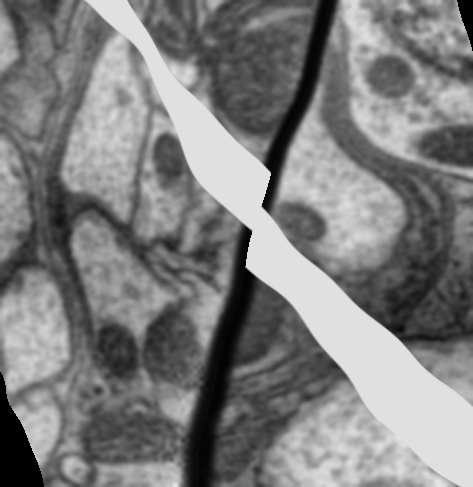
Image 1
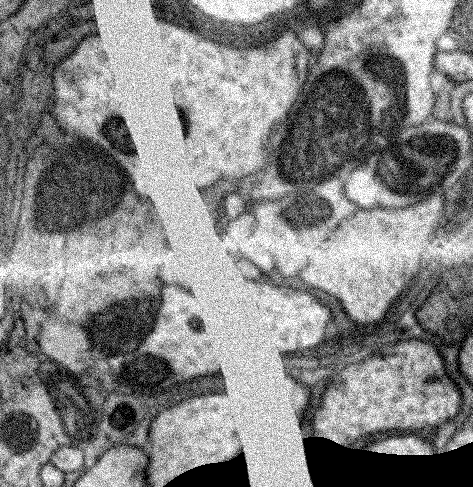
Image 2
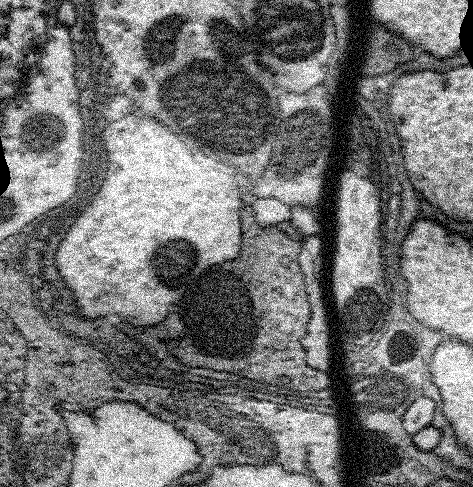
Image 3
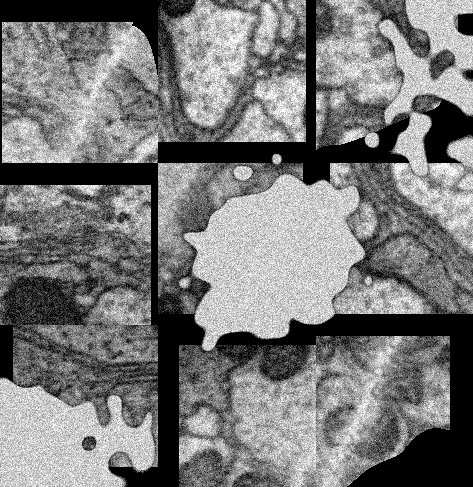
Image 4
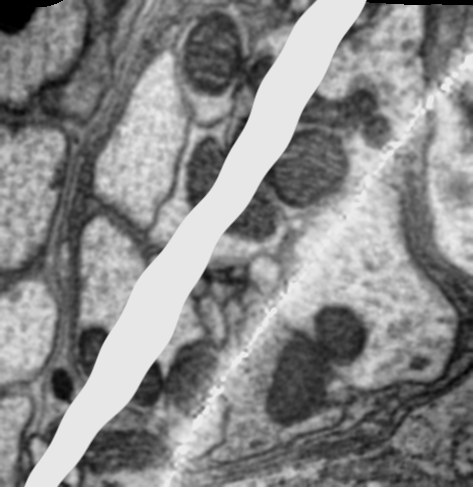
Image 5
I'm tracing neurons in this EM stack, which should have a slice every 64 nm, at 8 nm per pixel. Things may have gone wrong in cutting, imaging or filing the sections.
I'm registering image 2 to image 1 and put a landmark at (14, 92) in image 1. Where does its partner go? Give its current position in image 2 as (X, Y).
(468, 309)

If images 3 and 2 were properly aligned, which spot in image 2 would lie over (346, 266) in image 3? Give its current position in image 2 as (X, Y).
(180, 348)

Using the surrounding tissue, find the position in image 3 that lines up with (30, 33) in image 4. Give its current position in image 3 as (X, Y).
(56, 403)

